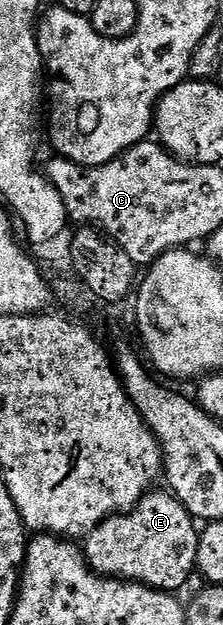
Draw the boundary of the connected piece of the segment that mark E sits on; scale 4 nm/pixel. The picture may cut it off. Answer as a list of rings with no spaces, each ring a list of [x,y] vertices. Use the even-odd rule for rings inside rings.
[[[152,489],[143,500],[129,511],[110,515],[104,523],[98,523],[87,536],[81,550],[87,557],[91,570],[108,579],[125,579],[133,583],[144,583],[155,591],[179,593],[197,571],[197,549],[200,528],[194,515],[187,512],[185,505],[170,490]]]

